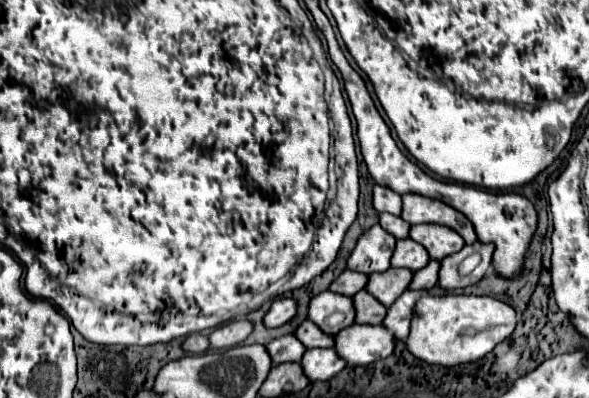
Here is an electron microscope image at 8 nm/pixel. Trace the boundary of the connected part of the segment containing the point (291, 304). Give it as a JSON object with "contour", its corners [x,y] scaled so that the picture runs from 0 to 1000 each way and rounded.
{"contour":[[[472,749],[458,769],[458,779],[452,784],[445,809],[452,824],[472,824],[472,819],[486,814],[499,789],[503,789],[503,759],[496,749]]]}

